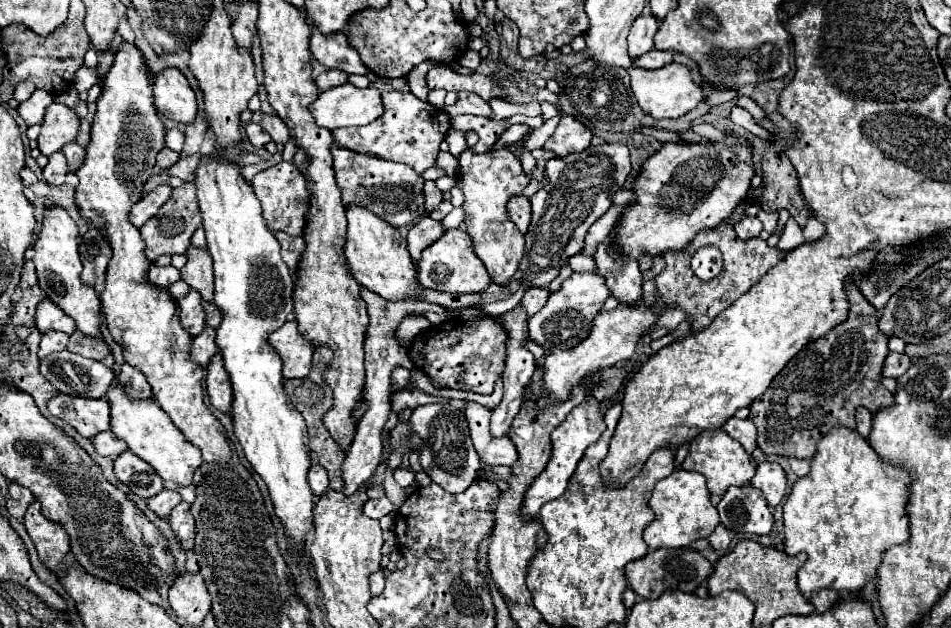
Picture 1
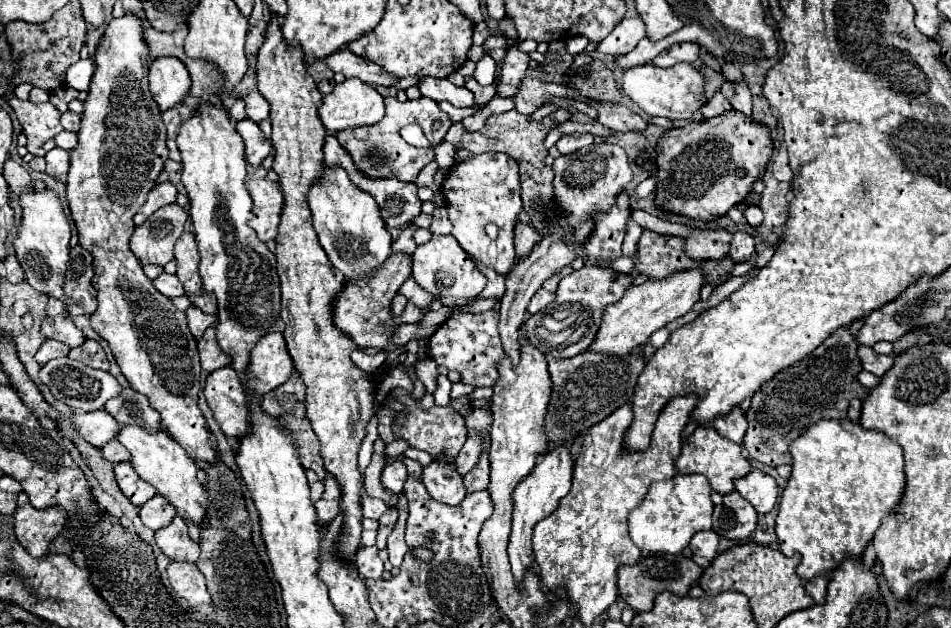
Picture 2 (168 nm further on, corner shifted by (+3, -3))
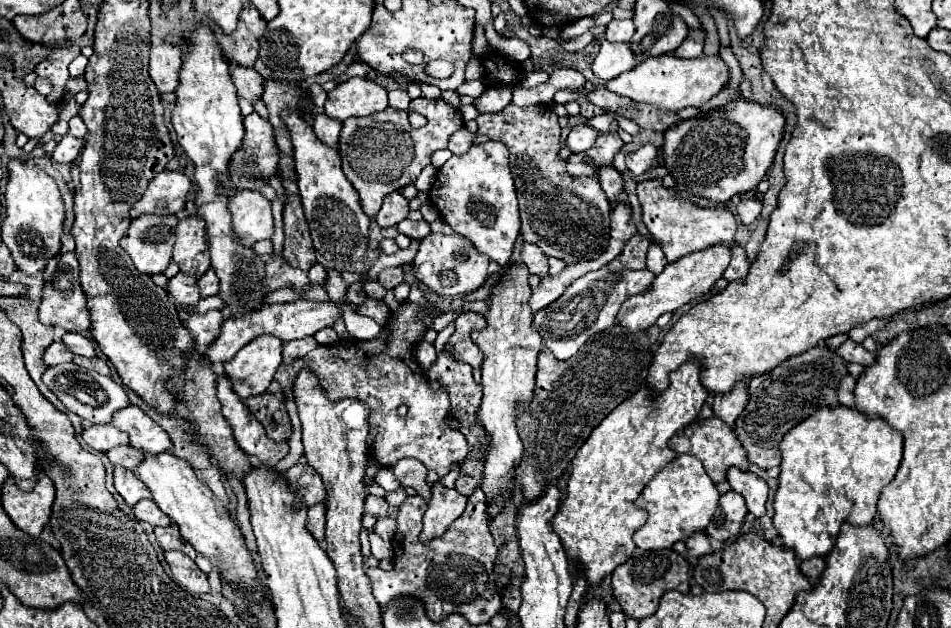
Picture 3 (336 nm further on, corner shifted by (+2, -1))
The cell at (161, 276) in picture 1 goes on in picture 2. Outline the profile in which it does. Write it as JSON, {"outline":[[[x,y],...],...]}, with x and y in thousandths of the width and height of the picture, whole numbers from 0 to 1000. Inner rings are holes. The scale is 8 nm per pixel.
{"outline":[[[168,436],[164,446],[162,446],[162,455],[166,465],[170,465],[172,471],[177,475],[185,475],[185,471],[193,471],[193,459],[191,459],[191,449],[187,446],[185,436]]]}

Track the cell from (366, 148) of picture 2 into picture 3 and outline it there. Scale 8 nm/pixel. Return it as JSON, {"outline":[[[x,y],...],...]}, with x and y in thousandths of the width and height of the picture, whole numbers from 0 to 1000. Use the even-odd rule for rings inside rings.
{"outline":[[[436,156],[432,159],[430,172],[449,188],[449,197],[436,204],[436,213],[428,188],[430,178],[411,169],[399,182],[390,182],[384,188],[367,188],[361,194],[356,217],[356,248],[361,258],[361,274],[377,306],[380,328],[390,347],[399,338],[403,315],[409,306],[422,303],[428,293],[436,290],[443,271],[453,261],[453,245],[462,236],[470,236],[472,217],[478,207],[483,207],[483,201],[489,197],[485,178],[468,166],[464,156],[462,159]]]}

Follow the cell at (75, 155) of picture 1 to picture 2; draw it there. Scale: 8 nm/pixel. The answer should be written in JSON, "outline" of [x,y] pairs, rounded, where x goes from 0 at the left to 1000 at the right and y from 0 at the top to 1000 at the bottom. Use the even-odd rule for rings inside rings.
{"outline":[[[63,210],[59,220],[59,232],[61,236],[67,236],[67,239],[76,239],[78,232],[80,232],[80,226],[82,226],[82,213],[80,210]]]}

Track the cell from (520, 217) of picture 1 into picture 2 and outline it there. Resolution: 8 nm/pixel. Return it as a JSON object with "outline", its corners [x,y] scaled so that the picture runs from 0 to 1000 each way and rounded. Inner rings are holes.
{"outline":[[[543,357],[543,411],[553,411],[557,404],[557,395],[566,385],[566,373],[557,357]]]}

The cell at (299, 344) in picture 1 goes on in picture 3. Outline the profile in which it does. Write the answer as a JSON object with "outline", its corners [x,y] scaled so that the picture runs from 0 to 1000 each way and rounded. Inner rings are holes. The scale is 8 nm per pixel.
{"outline":[[[272,535],[256,551],[245,573],[234,580],[237,596],[243,602],[245,621],[258,637],[266,627],[277,627],[287,608],[295,583],[298,545],[289,535]]]}

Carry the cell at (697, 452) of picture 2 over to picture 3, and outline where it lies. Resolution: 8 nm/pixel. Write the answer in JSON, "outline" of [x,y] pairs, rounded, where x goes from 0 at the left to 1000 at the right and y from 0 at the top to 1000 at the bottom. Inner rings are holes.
{"outline":[[[750,662],[750,666],[743,666],[743,669],[731,669],[727,672],[725,678],[720,678],[710,697],[706,697],[703,704],[703,713],[710,717],[712,723],[727,723],[731,729],[735,729],[743,748],[743,755],[748,758],[748,764],[752,771],[758,771],[762,768],[762,755],[769,742],[775,742],[777,748],[785,748],[788,736],[785,736],[785,726],[783,726],[783,717],[779,710],[779,704],[775,701],[771,682],[767,682],[758,666]]]}

